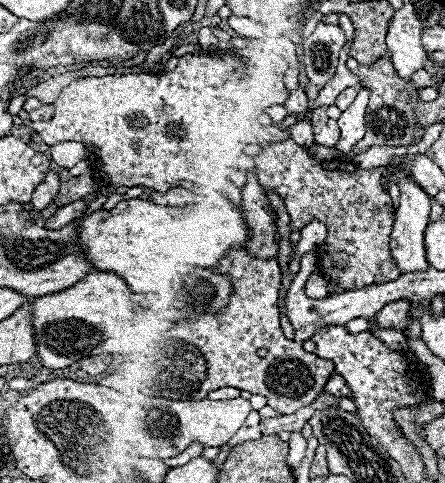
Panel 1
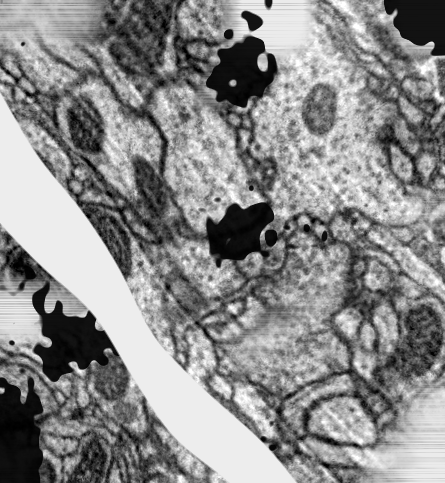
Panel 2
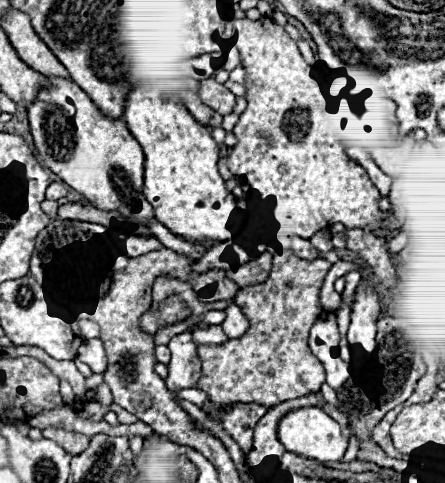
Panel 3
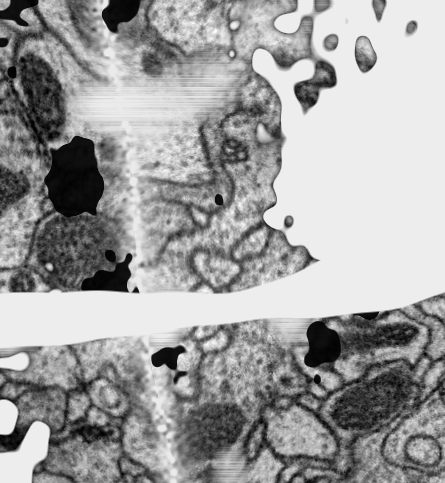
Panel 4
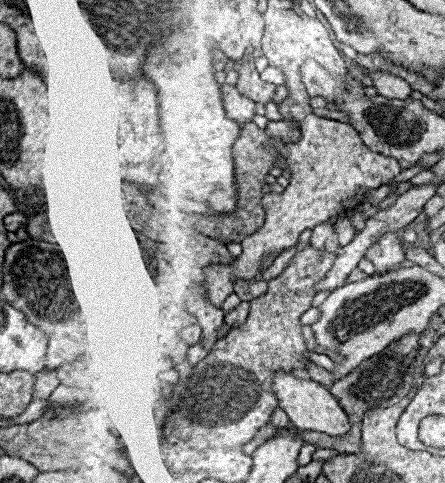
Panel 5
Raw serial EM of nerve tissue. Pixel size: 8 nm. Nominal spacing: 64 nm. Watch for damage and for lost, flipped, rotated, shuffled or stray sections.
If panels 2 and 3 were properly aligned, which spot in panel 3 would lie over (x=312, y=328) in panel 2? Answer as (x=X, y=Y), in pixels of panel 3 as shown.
(x=294, y=340)

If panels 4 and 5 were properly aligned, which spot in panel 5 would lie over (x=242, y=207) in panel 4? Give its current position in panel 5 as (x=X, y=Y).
(x=274, y=233)

